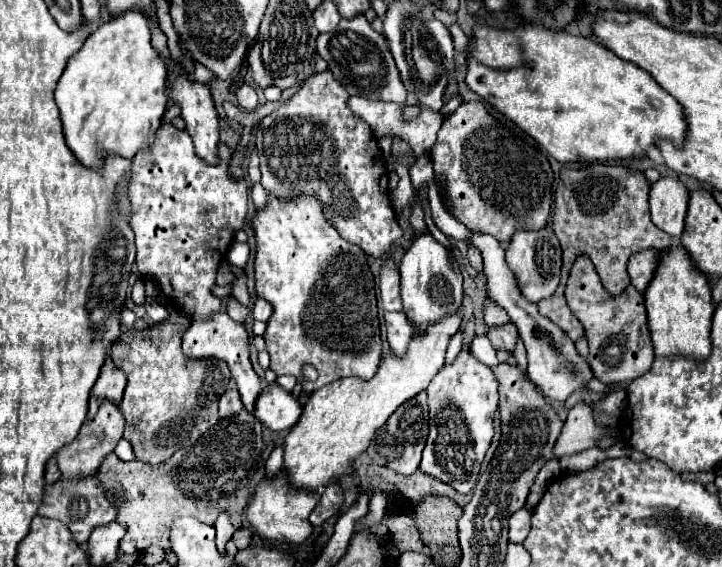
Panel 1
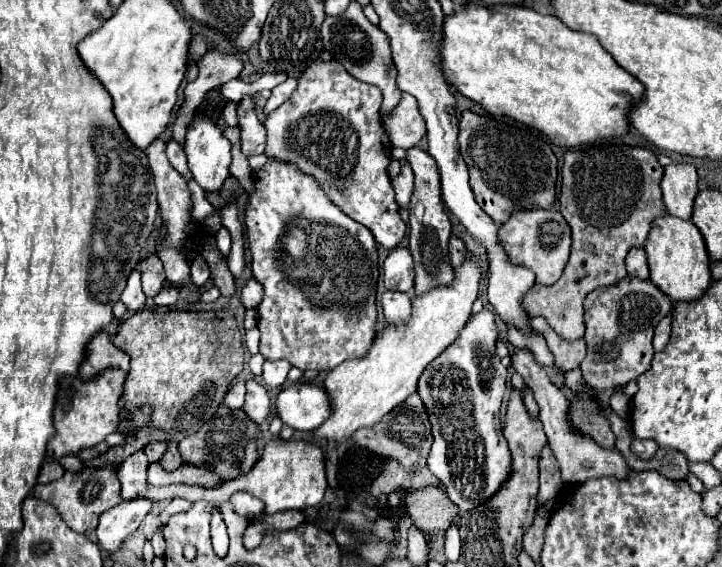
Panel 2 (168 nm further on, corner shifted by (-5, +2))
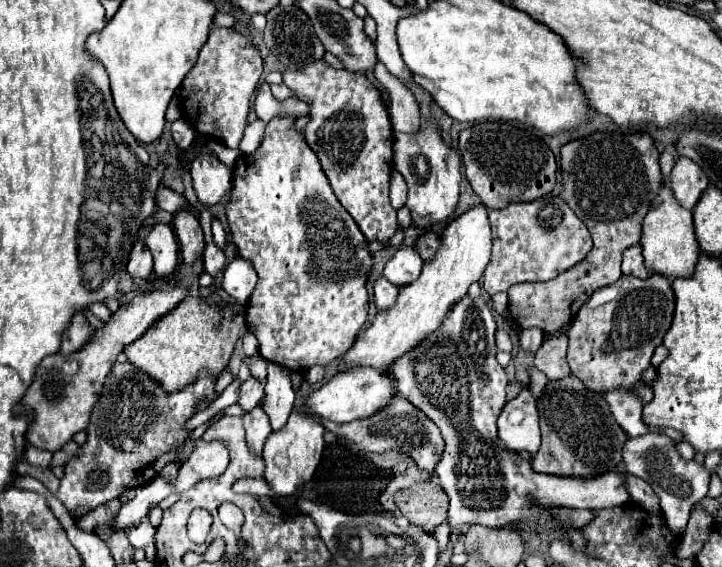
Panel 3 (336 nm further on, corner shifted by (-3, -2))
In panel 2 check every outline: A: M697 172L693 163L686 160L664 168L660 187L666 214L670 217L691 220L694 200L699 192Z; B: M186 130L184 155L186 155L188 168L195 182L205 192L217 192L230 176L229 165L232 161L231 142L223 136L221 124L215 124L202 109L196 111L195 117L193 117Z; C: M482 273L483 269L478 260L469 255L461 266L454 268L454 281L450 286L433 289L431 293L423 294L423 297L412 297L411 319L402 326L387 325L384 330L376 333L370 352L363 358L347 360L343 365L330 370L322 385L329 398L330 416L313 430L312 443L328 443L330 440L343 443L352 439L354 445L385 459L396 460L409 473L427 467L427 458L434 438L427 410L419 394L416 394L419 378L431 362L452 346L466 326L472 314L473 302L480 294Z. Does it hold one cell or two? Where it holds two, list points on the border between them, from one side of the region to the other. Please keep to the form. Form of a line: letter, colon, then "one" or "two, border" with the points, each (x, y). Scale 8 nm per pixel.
A: one
B: one
C: two, border (415, 394), (412, 393), (399, 403), (375, 425), (358, 429), (352, 438)

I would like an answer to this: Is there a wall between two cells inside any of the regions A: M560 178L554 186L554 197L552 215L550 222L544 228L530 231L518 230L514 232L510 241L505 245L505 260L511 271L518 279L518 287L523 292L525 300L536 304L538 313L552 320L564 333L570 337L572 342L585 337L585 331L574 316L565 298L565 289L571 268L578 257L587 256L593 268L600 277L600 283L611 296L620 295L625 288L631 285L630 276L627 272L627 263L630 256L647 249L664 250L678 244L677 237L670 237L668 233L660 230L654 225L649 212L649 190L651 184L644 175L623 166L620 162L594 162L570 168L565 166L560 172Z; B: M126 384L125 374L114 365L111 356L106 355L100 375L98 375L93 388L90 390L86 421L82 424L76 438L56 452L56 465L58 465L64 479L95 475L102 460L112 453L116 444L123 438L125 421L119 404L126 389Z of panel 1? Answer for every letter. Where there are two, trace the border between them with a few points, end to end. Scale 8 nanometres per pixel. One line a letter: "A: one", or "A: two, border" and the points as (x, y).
A: two, border (550, 222), (562, 251), (560, 278), (553, 294), (543, 298), (537, 305)
B: two, border (118, 405), (106, 398), (93, 416), (87, 419)

